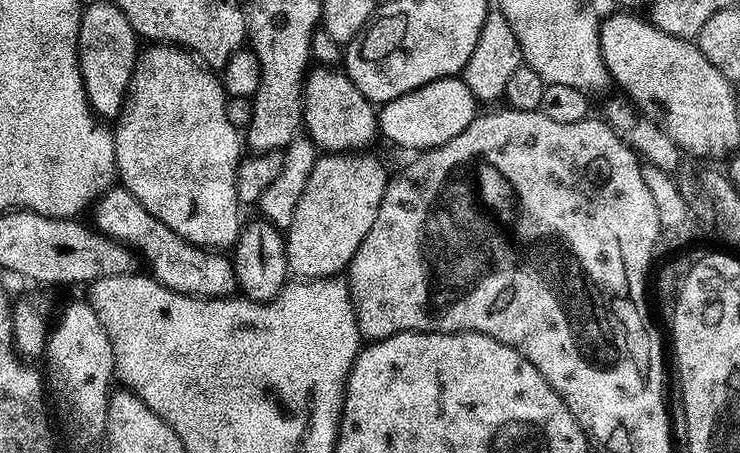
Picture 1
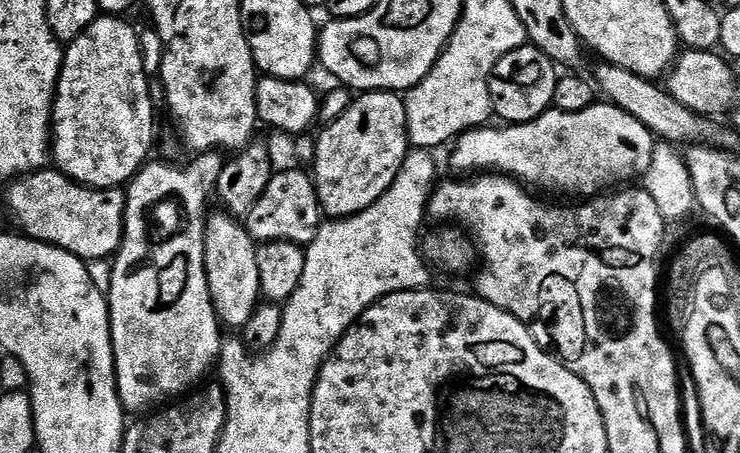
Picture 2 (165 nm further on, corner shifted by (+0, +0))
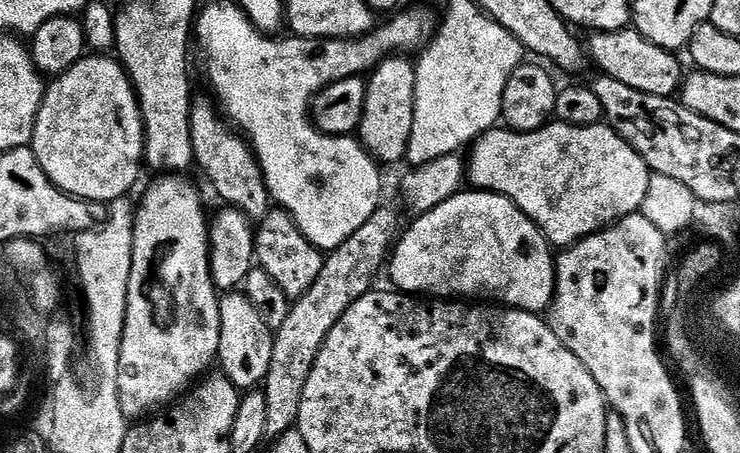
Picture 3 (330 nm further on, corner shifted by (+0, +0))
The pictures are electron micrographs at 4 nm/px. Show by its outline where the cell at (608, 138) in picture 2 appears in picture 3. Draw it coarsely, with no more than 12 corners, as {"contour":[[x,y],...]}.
{"contour":[[604,122],[497,126],[471,187],[556,250],[644,207],[654,175]]}

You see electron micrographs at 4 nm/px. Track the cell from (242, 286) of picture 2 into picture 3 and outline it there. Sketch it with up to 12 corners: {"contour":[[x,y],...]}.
{"contour":[[243,291],[220,296],[218,368],[263,385],[273,329]]}

